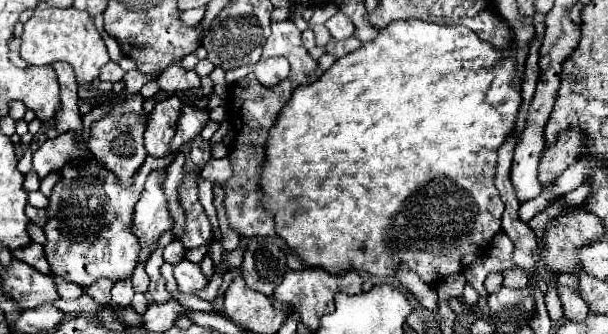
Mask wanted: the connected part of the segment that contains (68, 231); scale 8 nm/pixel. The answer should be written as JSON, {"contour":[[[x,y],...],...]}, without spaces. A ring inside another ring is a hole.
{"contour":[[[174,154],[168,158],[148,156],[138,176],[134,176],[132,188],[122,188],[112,180],[112,172],[96,162],[88,162],[84,168],[64,168],[64,192],[52,192],[50,206],[46,208],[48,224],[44,228],[48,238],[44,252],[60,297],[74,300],[84,293],[82,288],[90,288],[98,278],[108,278],[112,282],[132,278],[140,254],[138,238],[132,232],[134,204],[138,202],[148,174],[154,168],[166,168],[172,160]],[[88,178],[96,180],[86,184]]]}

